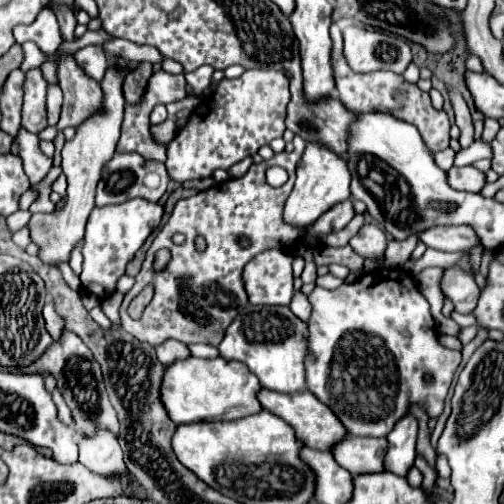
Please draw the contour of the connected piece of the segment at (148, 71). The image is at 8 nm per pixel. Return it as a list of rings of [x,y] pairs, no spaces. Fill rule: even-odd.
[[[142,62],[142,64],[136,64],[136,68],[126,74],[124,78],[124,84],[122,84],[122,92],[124,92],[124,98],[128,104],[140,104],[144,92],[146,92],[146,84],[148,84],[148,78],[152,76],[152,64],[150,62]]]

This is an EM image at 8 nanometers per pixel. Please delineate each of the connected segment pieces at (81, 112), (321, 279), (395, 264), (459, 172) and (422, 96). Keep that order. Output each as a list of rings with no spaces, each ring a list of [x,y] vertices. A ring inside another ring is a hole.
[[[72,56],[60,60],[60,87],[64,93],[64,108],[58,128],[76,128],[92,114],[102,114],[102,90],[98,84],[84,76],[82,68],[74,62]]]
[[[327,273],[323,276],[318,276],[316,279],[316,285],[333,290],[338,288],[343,283],[343,281],[339,278],[334,277],[331,273]]]
[[[410,236],[410,240],[392,240],[388,242],[388,248],[386,248],[386,264],[388,268],[402,268],[404,262],[410,258],[412,250],[416,248],[416,242],[418,238],[416,236]]]
[[[452,166],[448,172],[448,184],[454,190],[464,190],[464,192],[480,192],[482,186],[486,184],[484,174],[480,170],[476,170],[474,166]]]
[[[336,24],[330,28],[332,38],[332,70],[334,70],[334,82],[338,90],[338,98],[348,110],[354,112],[388,112],[394,114],[400,120],[406,120],[408,124],[414,124],[424,138],[424,144],[430,148],[432,154],[448,148],[450,142],[450,122],[444,110],[434,110],[430,104],[430,96],[422,92],[416,84],[406,82],[402,76],[394,72],[370,72],[370,74],[358,74],[354,72],[342,54],[342,32]]]

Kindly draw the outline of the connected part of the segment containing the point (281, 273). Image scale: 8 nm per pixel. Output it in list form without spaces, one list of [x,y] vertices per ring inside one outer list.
[[[266,250],[254,256],[242,272],[242,282],[250,304],[288,306],[292,288],[292,256],[282,250]]]

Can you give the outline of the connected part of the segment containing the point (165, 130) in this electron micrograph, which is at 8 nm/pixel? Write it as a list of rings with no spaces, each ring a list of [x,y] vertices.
[[[168,118],[166,122],[162,122],[158,126],[152,126],[150,132],[152,132],[152,138],[158,144],[168,144],[176,136],[176,120],[174,118]]]

